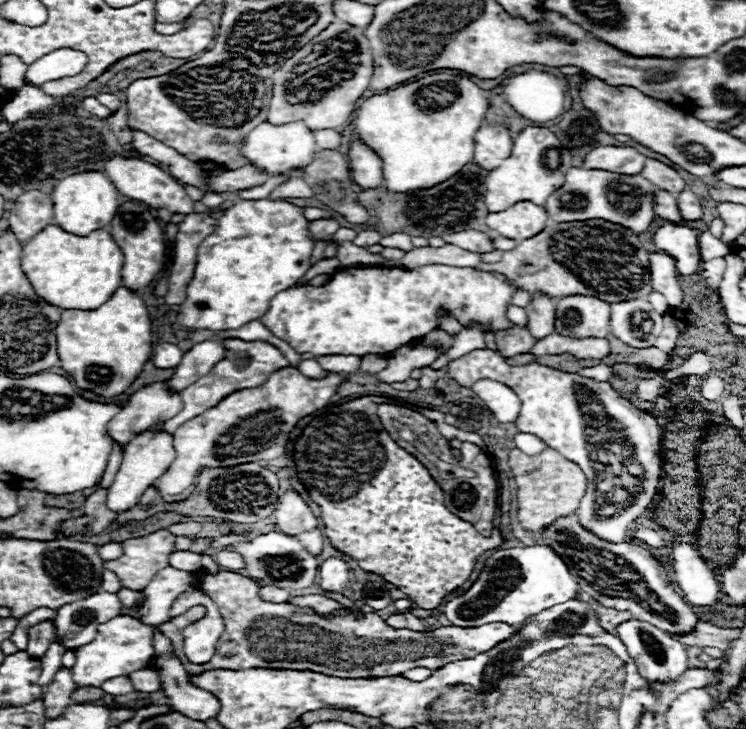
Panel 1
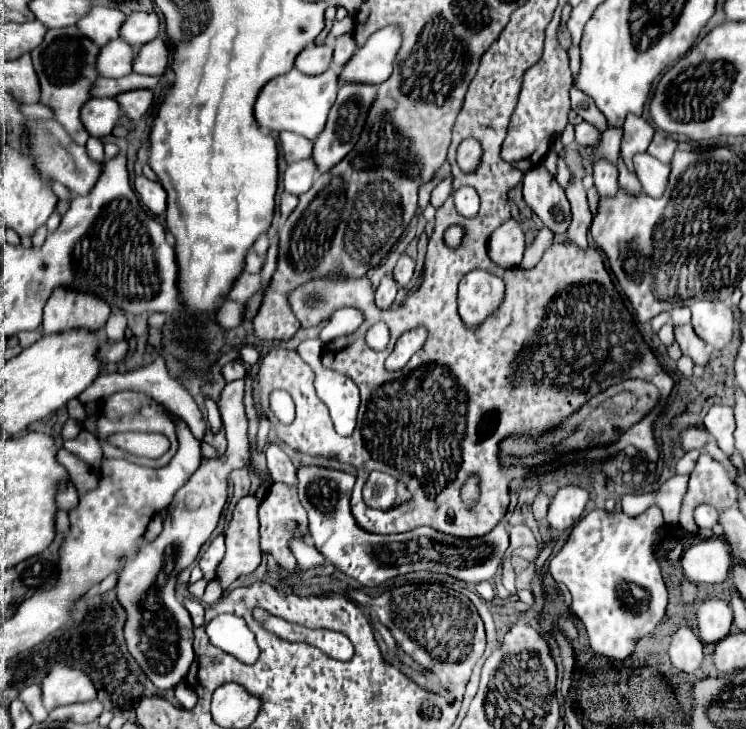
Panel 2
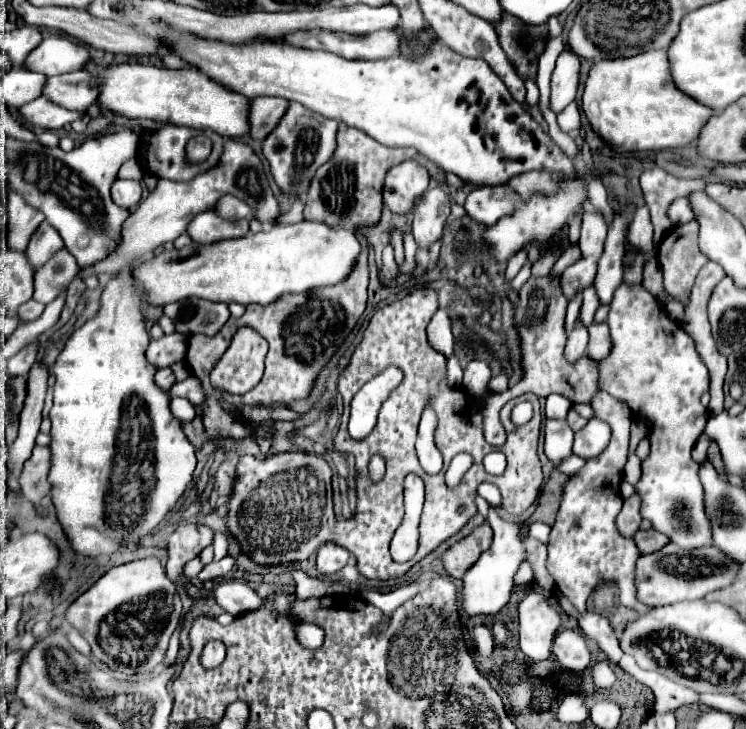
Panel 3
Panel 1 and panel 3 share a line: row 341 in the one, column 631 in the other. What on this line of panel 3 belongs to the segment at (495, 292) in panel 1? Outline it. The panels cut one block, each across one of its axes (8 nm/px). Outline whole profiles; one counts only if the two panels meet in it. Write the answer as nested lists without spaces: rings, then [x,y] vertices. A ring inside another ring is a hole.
[[[622,282],[610,302],[610,312],[606,324],[610,326],[612,350],[610,354],[598,362],[598,386],[600,390],[612,394],[616,400],[630,406],[630,410],[648,420],[650,424],[650,454],[642,460],[642,476],[636,484],[636,492],[640,494],[640,514],[642,518],[652,522],[654,530],[668,534],[670,542],[692,548],[704,548],[712,544],[712,522],[708,522],[708,514],[704,510],[704,486],[698,478],[700,464],[690,456],[698,436],[704,432],[708,410],[700,404],[700,396],[708,392],[708,368],[704,366],[700,354],[696,354],[696,344],[692,338],[668,318],[664,306],[652,296],[642,284],[626,284]]]

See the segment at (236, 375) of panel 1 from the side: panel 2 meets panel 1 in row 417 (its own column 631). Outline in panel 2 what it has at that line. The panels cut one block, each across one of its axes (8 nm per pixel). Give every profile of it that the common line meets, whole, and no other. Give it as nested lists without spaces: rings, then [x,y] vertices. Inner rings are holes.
[[[618,160],[618,172],[620,172],[618,182],[620,182],[620,188],[622,188],[622,190],[628,190],[628,194],[640,194],[640,192],[642,192],[642,186],[640,186],[636,174],[630,174],[630,172],[626,170],[626,166],[624,166],[622,160]]]

